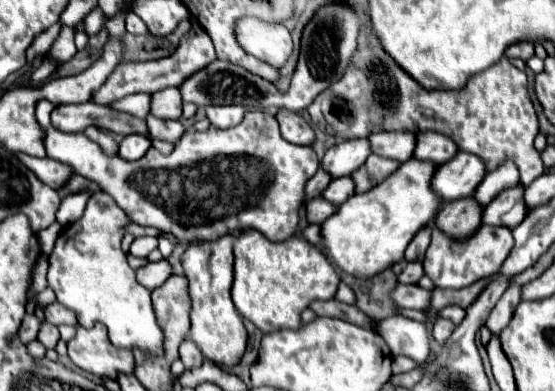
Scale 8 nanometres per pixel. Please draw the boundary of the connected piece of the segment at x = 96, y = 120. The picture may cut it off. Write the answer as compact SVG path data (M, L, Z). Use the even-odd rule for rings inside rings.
M94 101L78 105L58 105L52 111L52 125L60 131L70 131L70 133L82 133L90 125L98 125L100 129L120 135L130 135L130 133L140 133L146 137L150 135L144 119L130 117L128 113L118 113Z

